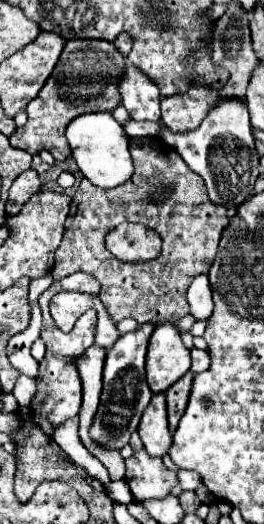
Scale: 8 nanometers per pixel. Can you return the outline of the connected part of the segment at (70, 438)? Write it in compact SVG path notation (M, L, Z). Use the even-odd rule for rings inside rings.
M71 418L67 420L63 426L57 428L57 432L53 434L53 440L69 454L69 458L79 466L83 468L91 478L95 478L97 482L101 484L109 484L109 474L107 474L107 468L93 456L89 454L89 450L83 446L83 442L79 440L79 434L77 434L77 424L79 420L77 418Z

